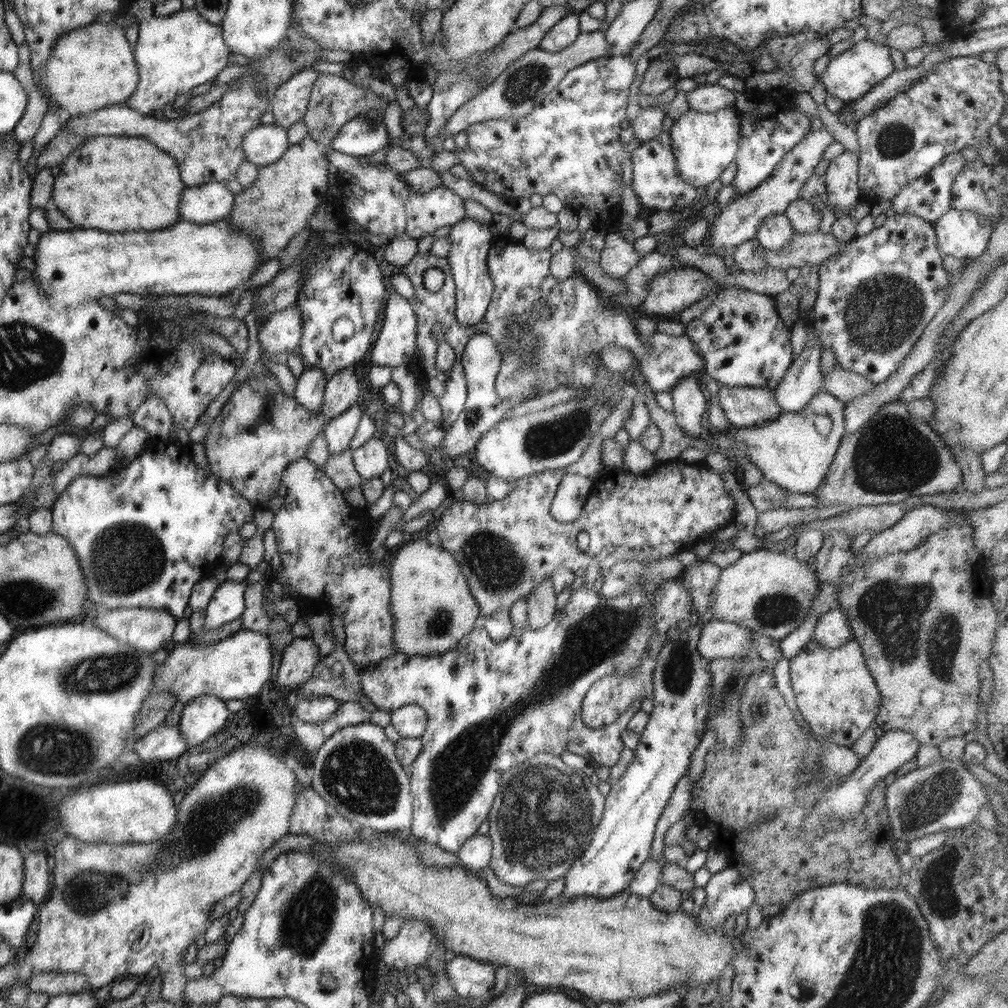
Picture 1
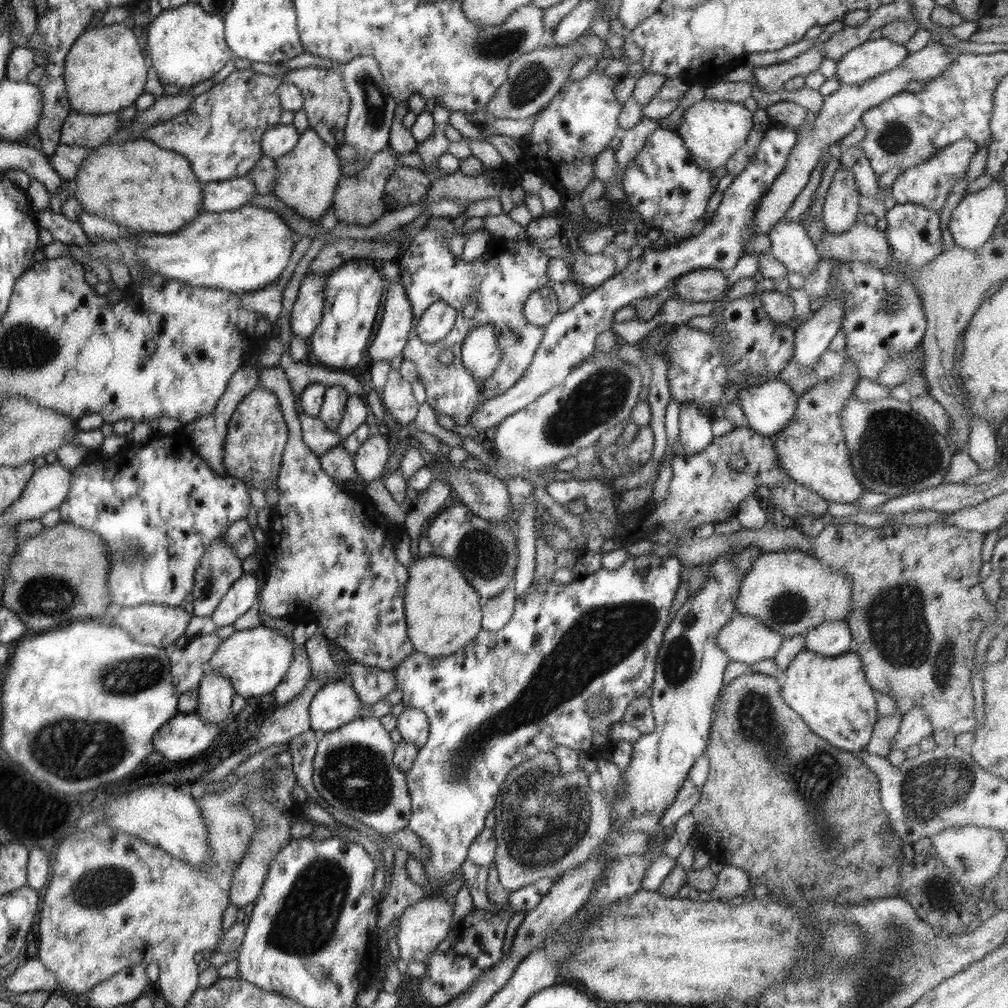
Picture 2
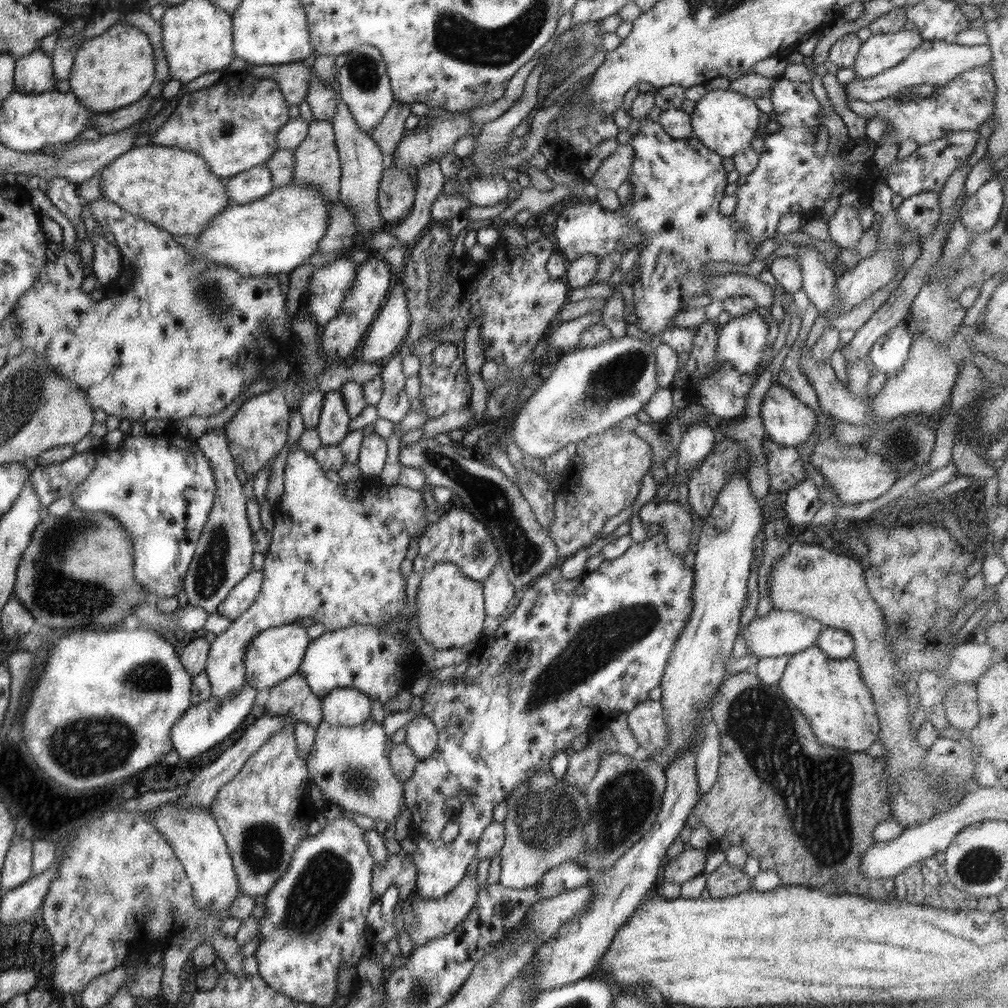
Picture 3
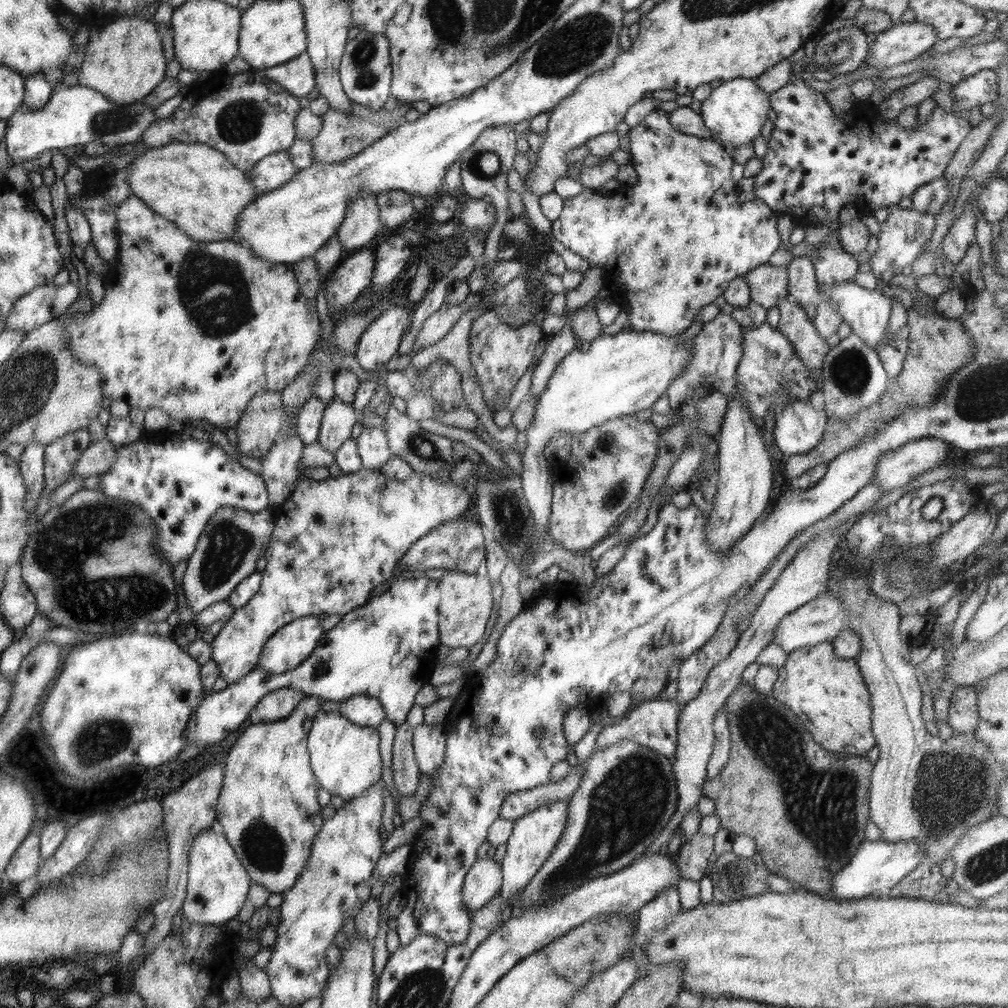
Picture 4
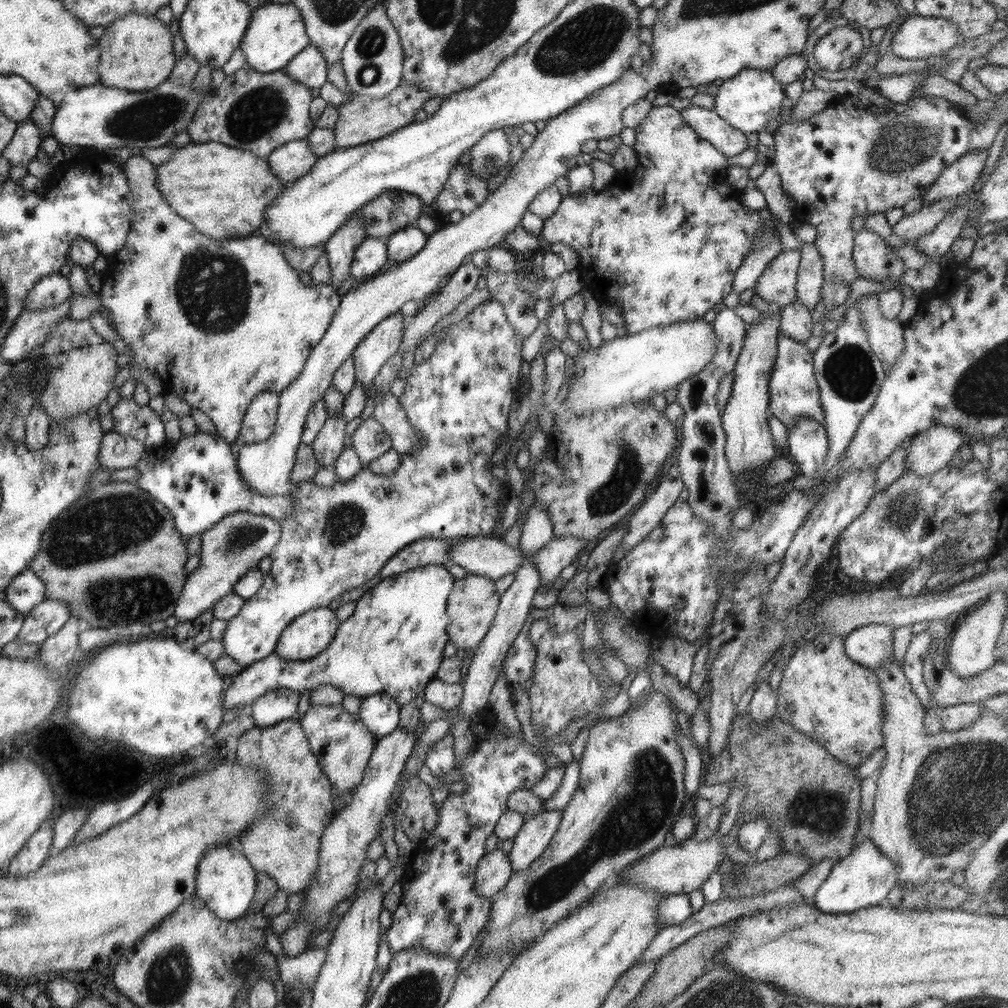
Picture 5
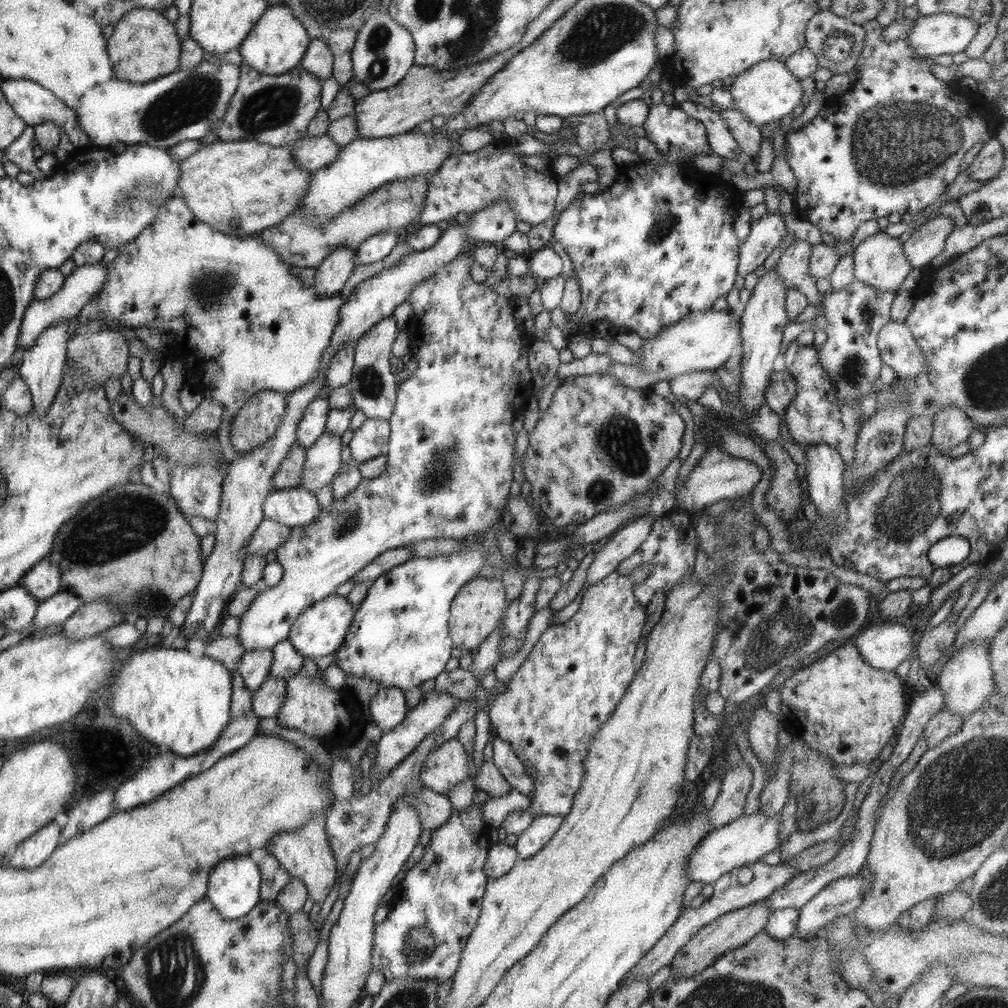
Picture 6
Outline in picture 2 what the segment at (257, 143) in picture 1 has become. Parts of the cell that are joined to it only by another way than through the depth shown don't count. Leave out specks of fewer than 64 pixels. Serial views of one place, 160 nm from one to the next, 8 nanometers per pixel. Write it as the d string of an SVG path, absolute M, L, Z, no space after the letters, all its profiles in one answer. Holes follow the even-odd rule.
M292 123L267 128L261 138L262 155L274 160L285 156L296 146L300 135Z

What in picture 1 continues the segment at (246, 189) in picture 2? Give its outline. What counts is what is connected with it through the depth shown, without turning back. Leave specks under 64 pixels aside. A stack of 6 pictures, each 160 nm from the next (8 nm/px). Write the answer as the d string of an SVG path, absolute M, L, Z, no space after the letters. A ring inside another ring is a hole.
M224 182L186 187L181 196L180 218L194 224L210 224L224 219L233 210L236 196Z

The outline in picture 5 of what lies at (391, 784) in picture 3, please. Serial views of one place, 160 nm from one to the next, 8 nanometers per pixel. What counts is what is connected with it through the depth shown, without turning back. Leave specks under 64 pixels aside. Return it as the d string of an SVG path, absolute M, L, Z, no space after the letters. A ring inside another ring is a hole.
M310 704L310 708L302 719L296 716L304 732L307 742L311 745L311 751L318 757L323 773L328 776L330 785L340 793L355 789L361 784L364 771L372 756L378 738L367 730L364 723L354 715L348 713L341 704L322 706ZM322 744L350 744L350 746L323 746Z

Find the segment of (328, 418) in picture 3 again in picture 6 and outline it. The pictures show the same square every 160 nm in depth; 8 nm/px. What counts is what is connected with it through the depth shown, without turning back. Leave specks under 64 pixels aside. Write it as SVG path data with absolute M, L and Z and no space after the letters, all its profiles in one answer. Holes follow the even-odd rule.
M324 431L318 440L307 448L305 467L302 471L301 487L316 494L320 488L330 484L343 465L340 451L340 435Z

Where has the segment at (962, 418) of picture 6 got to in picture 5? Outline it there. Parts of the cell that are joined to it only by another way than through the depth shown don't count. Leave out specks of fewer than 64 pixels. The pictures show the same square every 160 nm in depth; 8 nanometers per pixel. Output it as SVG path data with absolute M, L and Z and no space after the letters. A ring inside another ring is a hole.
M943 424L917 433L906 449L905 471L911 470L918 476L928 476L938 472L957 459L960 446L966 443L965 437L957 429Z

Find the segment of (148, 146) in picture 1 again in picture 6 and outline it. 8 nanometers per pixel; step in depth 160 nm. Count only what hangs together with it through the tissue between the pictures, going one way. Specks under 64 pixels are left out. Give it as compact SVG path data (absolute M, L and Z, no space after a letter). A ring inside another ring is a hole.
M256 140L209 143L180 162L182 170L179 172L174 196L182 197L200 222L213 225L218 232L236 237L255 236L296 211L299 200L308 188L312 173L308 173L294 161L294 147L295 144L287 144L276 148L269 144L260 144Z

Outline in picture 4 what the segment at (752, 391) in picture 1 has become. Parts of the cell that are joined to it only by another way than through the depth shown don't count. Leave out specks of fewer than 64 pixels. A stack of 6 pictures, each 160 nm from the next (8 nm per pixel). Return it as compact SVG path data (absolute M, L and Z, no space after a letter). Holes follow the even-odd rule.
M798 400L787 402L784 409L779 411L775 418L773 428L773 443L782 457L791 454L807 453L813 449L821 440L827 429L828 416L824 409L818 409L809 401Z

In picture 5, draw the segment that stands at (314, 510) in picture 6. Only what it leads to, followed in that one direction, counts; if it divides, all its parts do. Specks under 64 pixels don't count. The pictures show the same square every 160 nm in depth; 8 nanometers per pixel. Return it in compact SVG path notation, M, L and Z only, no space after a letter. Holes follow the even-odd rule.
M199 430L192 435L182 434L178 442L172 444L171 451L169 456L155 463L150 459L149 452L144 453L136 466L139 469L137 485L154 501L166 506L184 539L204 534L226 516L241 511L270 516L279 523L292 514L294 499L291 494L262 496L246 489L248 484L242 482L236 453L229 441L217 432L208 434Z

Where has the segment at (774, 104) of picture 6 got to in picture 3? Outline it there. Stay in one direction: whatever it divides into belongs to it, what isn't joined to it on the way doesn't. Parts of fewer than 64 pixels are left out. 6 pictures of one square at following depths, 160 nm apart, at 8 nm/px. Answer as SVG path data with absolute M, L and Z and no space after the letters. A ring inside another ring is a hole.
M728 88L707 92L707 95L696 104L694 112L689 115L698 144L713 150L725 159L736 156L751 145L750 142L758 130L760 112L756 100Z

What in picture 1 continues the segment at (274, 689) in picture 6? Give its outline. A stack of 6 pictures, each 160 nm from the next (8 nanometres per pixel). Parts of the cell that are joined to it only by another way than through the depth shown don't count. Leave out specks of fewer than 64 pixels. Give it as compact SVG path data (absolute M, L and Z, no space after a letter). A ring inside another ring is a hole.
M312 638L290 640L290 645L282 652L277 682L282 688L296 692L300 685L310 680L320 659L318 646Z

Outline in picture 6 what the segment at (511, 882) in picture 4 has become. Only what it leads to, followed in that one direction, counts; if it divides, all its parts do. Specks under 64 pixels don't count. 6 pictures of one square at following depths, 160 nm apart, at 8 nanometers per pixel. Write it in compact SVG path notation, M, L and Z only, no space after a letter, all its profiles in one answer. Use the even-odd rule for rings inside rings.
M534 815L530 826L517 835L517 842L513 845L519 858L529 859L531 856L538 854L560 828L562 821L562 815Z

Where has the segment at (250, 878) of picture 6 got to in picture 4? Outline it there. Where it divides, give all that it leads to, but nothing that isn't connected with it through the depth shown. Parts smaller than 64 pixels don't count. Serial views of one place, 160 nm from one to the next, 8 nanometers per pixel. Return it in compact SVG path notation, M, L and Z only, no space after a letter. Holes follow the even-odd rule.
M208 827L199 832L191 843L187 864L187 895L181 906L182 918L196 924L222 926L240 914L253 881L224 833Z

